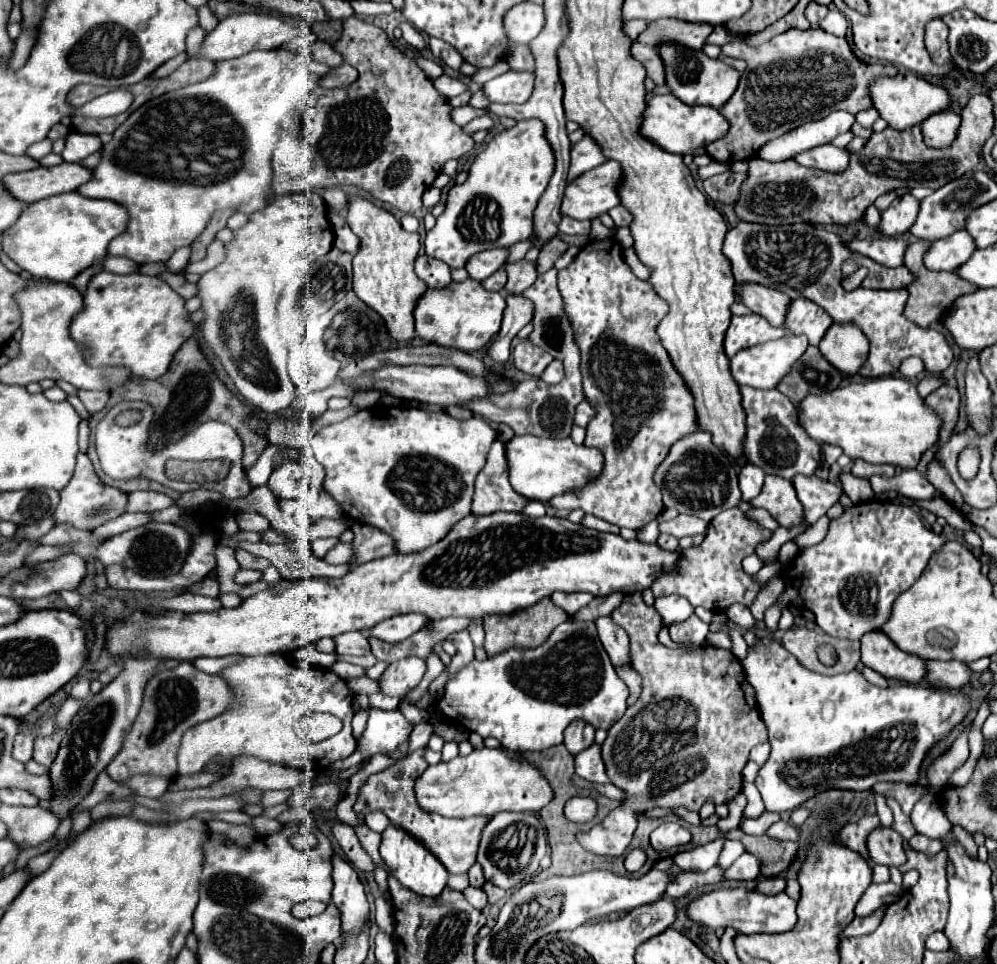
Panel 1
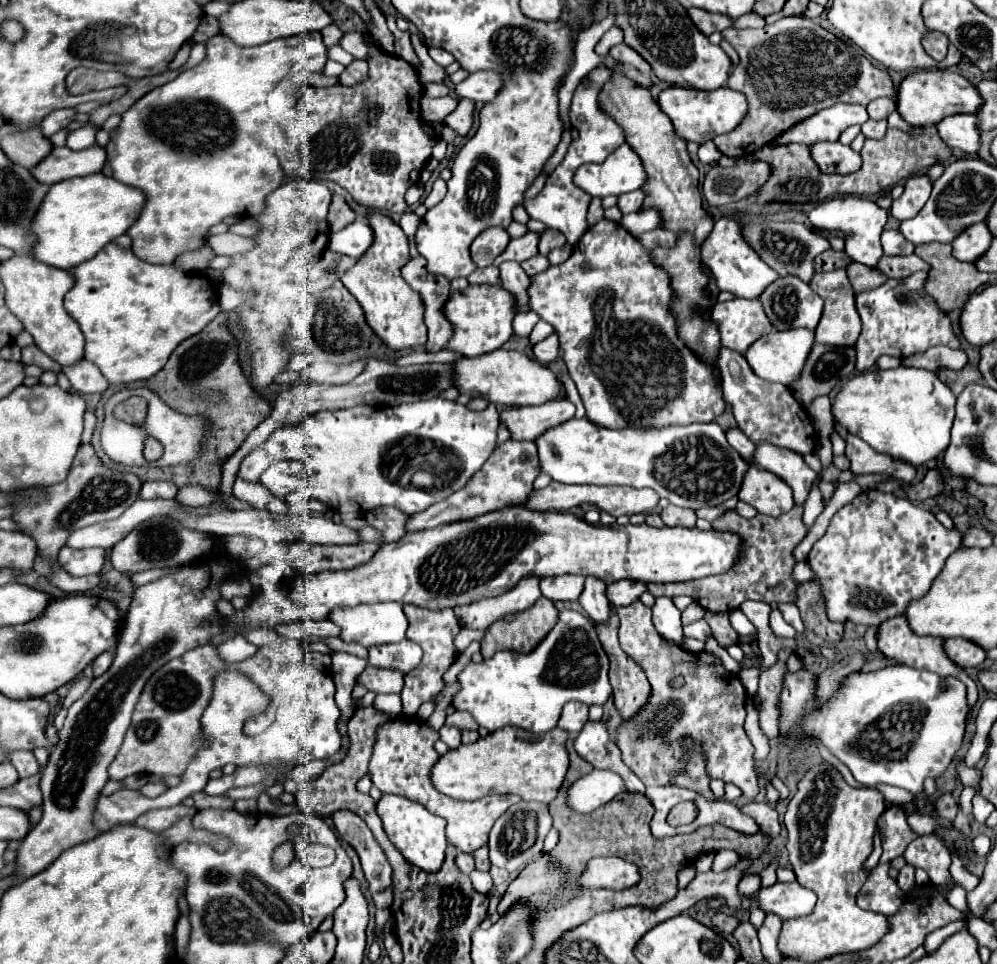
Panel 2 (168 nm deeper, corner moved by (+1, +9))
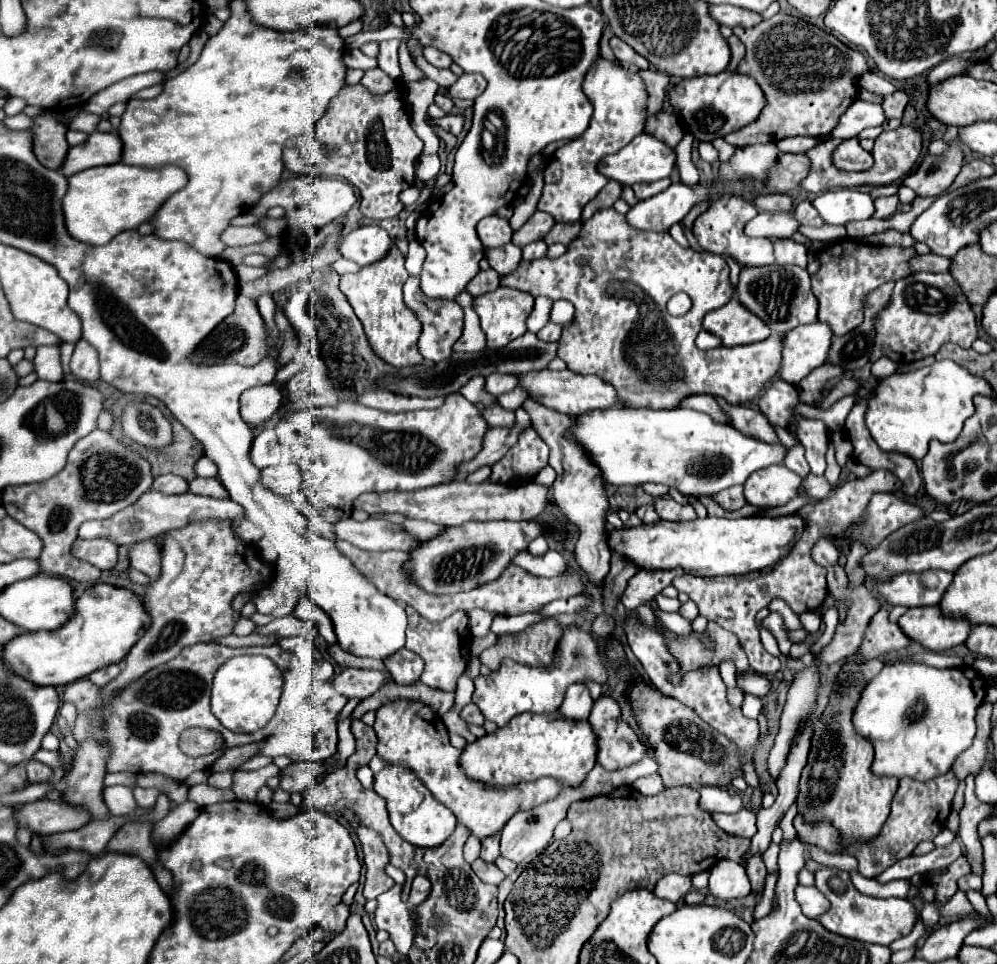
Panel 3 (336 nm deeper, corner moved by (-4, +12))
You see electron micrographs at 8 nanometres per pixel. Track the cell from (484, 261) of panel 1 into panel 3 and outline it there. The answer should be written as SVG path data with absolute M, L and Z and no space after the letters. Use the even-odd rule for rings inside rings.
M489 215L477 223L477 233L479 233L479 239L483 241L485 247L501 247L511 241L513 229L509 227L507 219L497 217L497 215Z

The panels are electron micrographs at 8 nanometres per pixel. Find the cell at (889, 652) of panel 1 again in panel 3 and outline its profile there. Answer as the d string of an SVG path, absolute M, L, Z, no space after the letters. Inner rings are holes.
M913 607L899 619L899 625L907 637L931 651L943 651L965 643L973 627L969 619L943 615L939 607Z

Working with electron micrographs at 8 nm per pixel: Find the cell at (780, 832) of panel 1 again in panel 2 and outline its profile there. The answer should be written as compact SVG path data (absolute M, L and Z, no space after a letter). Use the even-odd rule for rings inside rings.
M752 800L748 804L742 804L740 808L748 816L752 816L760 824L760 830L766 832L768 836L778 836L780 834L782 826L780 826L780 820L778 820L778 812L768 802L756 802L756 800Z

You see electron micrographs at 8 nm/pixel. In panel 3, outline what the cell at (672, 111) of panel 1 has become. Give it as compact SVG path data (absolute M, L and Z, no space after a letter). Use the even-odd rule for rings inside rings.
M721 71L717 75L679 81L669 89L669 103L681 117L685 131L689 131L699 141L713 141L753 123L765 107L765 93L757 81L753 81L753 77L739 75L735 71Z

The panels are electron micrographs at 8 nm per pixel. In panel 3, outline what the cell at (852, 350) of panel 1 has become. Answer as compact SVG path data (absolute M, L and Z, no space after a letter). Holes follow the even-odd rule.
M835 239L821 249L821 267L811 277L813 295L819 301L819 321L827 323L835 335L853 331L863 321L867 295L887 281L899 281L911 273L909 261L917 257L915 249L895 245L869 245L855 239Z

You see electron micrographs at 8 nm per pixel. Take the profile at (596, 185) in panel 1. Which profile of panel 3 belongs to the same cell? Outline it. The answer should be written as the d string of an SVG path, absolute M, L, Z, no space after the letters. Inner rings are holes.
M641 133L637 135L629 145L625 145L619 153L605 157L599 163L599 171L603 175L607 175L613 181L619 181L623 185L633 185L633 183L651 183L651 181L659 181L663 177L669 177L671 171L675 169L675 151L665 145L661 139L657 139L651 133Z

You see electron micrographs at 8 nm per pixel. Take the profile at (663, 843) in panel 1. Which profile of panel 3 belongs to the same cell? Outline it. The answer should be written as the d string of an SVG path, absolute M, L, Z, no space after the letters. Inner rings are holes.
M741 809L739 813L725 815L725 813L711 813L713 821L727 833L739 835L739 837L753 837L757 833L755 827L755 813L749 809Z

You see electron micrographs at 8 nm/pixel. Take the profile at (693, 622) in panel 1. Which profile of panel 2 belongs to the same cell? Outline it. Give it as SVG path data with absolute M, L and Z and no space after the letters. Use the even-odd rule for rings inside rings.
M692 602L692 604L682 612L682 626L688 626L688 624L692 624L692 622L696 622L696 620L702 620L704 614L706 614L706 610L700 608L700 604Z

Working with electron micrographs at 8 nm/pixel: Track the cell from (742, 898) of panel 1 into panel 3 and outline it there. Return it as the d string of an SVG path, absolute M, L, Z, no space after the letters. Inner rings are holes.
M799 885L795 891L795 899L807 917L815 919L815 917L823 915L825 911L829 911L829 901L825 899L825 895L817 887Z

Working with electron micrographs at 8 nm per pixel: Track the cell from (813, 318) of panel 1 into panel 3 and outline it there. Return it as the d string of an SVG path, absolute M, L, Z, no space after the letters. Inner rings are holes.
M765 265L765 267L741 267L737 299L745 309L757 313L773 333L787 333L799 325L817 321L817 299L811 293L811 281L807 269L797 265Z

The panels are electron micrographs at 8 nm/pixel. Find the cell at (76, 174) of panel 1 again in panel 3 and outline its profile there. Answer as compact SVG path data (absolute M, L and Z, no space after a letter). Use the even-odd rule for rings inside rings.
M95 131L85 143L69 149L61 171L65 177L71 177L73 173L79 173L83 169L111 165L117 161L121 161L121 139L117 137L117 133Z

